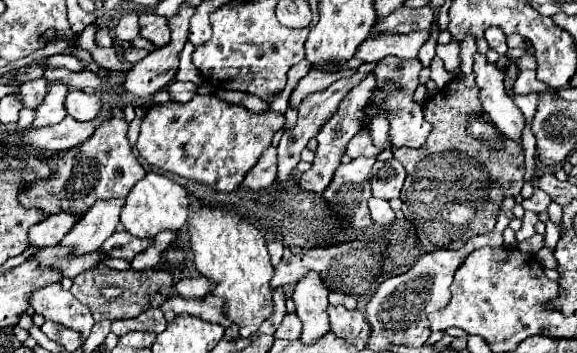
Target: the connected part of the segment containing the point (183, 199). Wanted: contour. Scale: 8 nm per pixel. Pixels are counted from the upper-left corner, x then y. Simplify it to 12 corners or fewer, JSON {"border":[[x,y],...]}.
{"border":[[161,173],[137,181],[121,223],[137,237],[179,231],[187,191]]}

